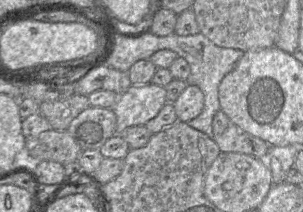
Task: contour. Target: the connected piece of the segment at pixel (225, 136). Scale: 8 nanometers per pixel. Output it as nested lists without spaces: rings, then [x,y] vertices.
[[[219,110],[212,121],[213,139],[221,152],[235,152],[266,159],[271,145],[253,136],[237,125]]]

